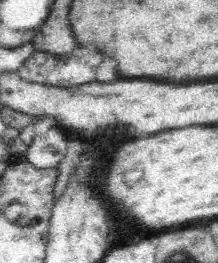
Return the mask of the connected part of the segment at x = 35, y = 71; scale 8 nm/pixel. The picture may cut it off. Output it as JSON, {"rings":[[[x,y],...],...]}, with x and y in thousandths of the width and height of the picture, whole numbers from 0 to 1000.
{"rings":[[[353,175],[312,217],[275,224],[197,194],[156,198],[83,262],[106,308],[234,331],[303,335],[440,308],[468,202]]]}

